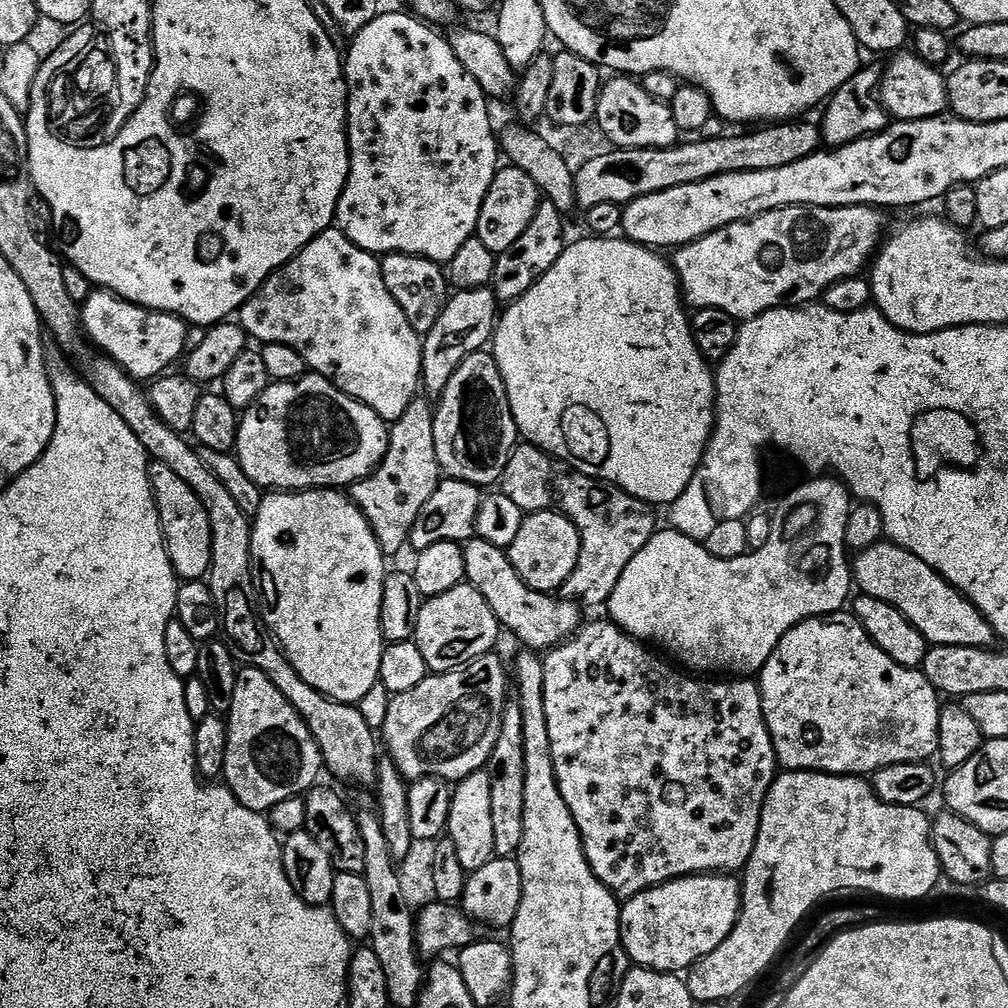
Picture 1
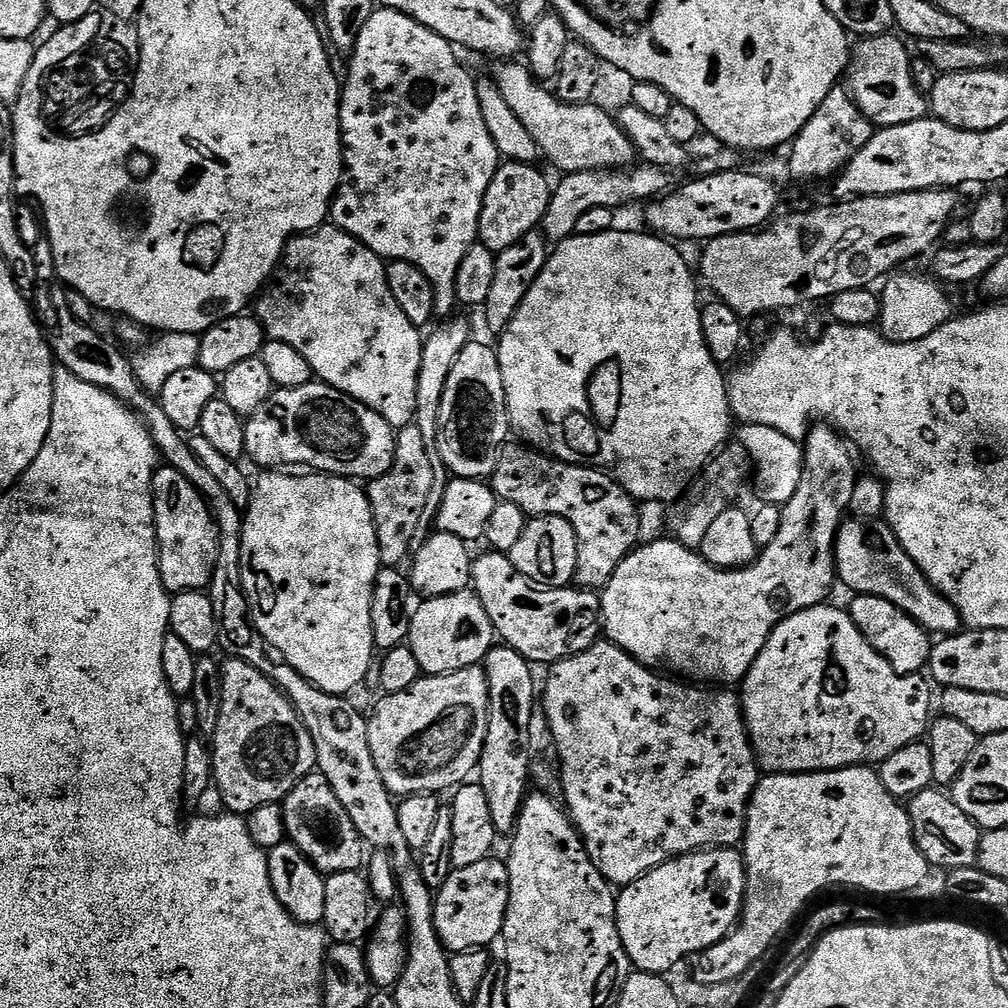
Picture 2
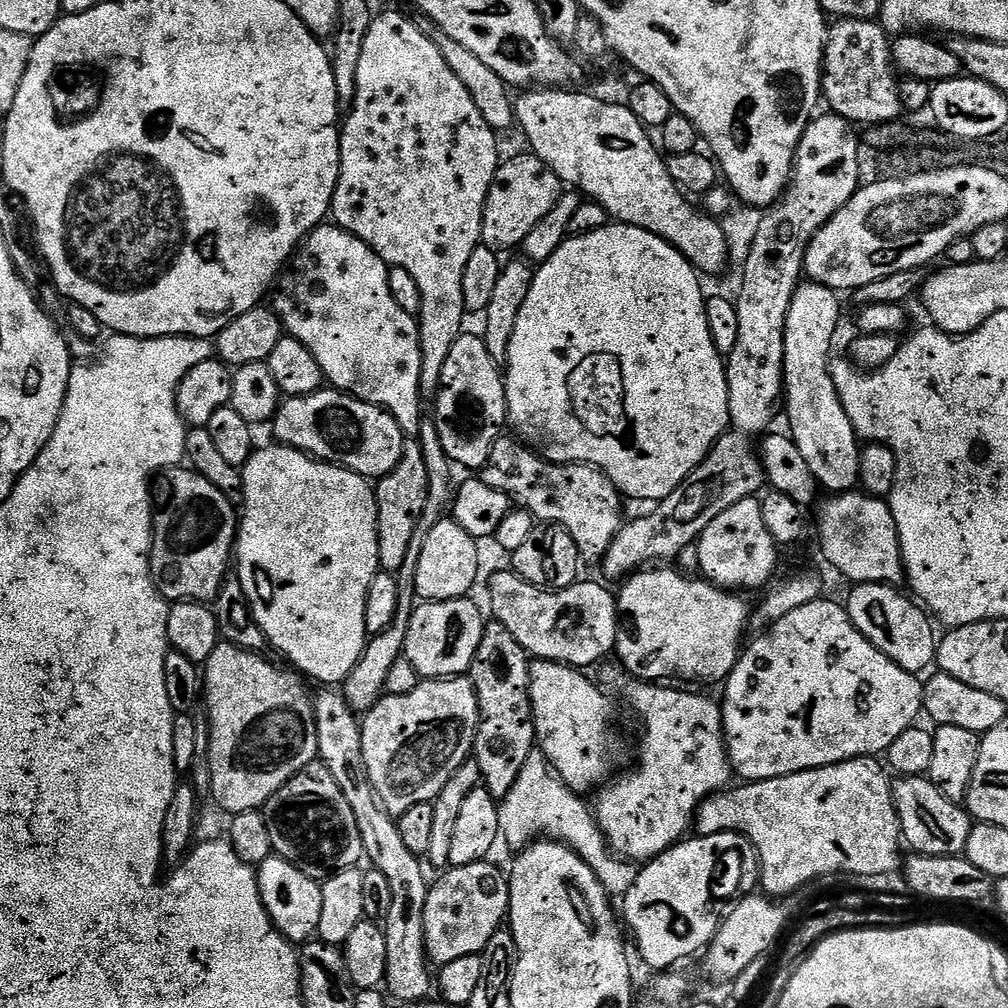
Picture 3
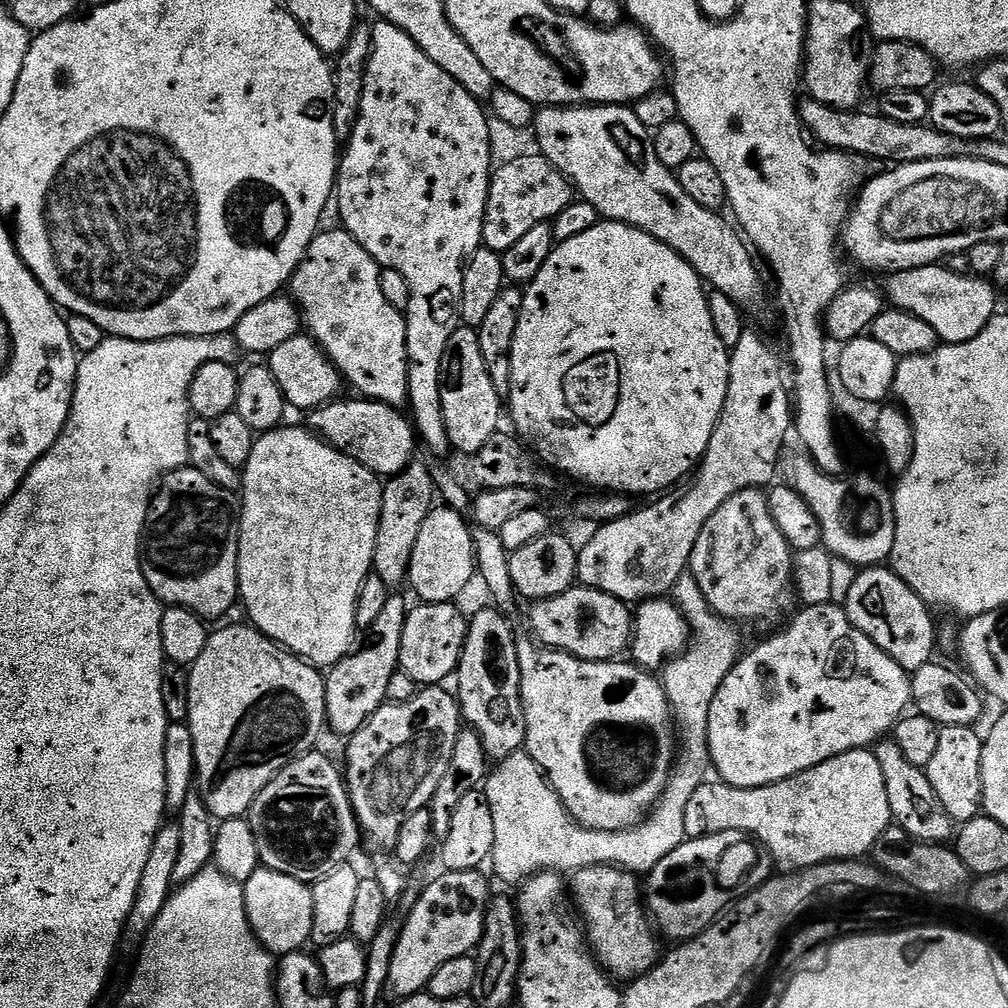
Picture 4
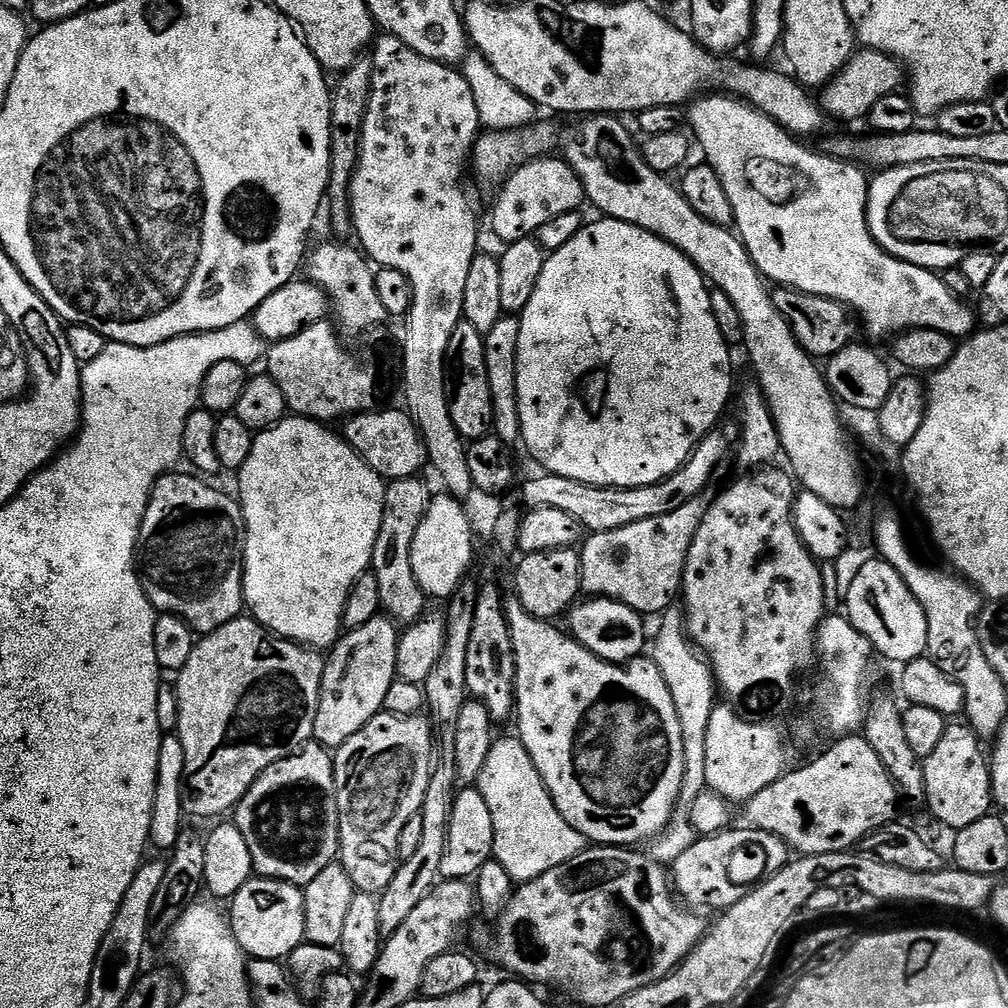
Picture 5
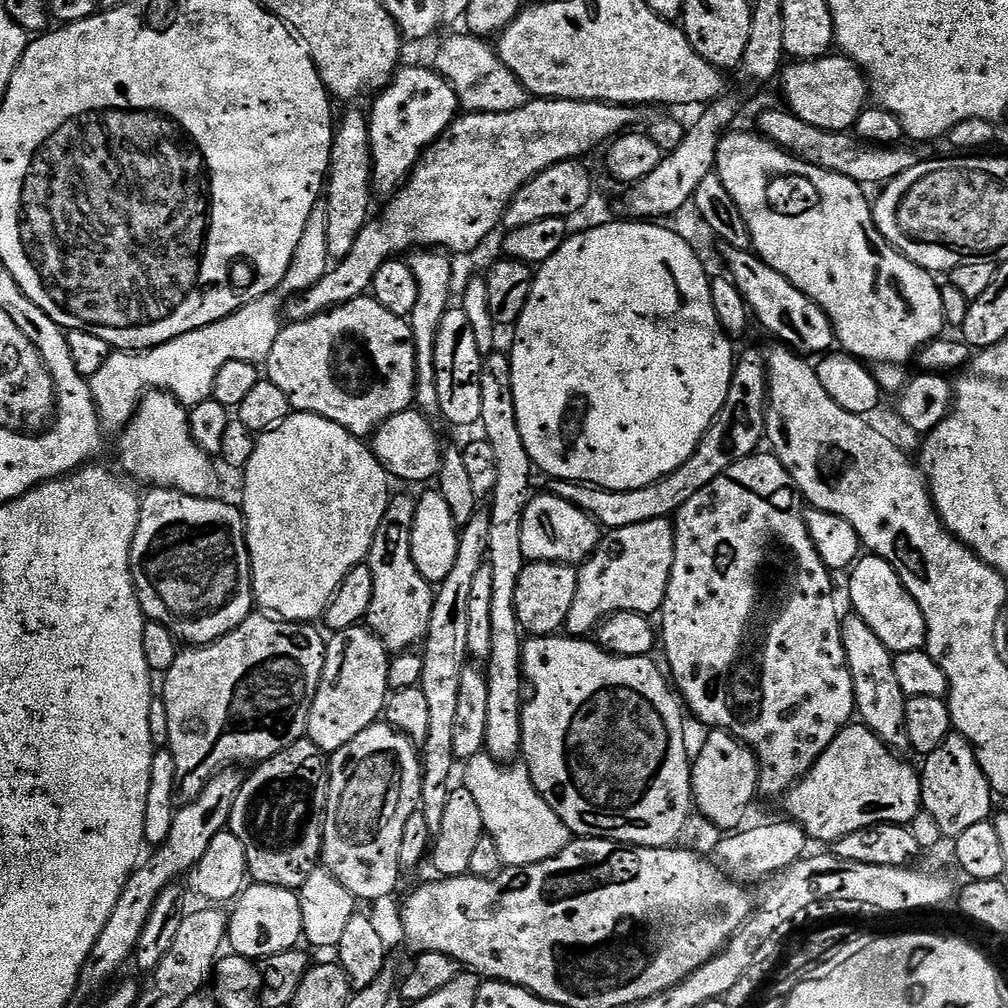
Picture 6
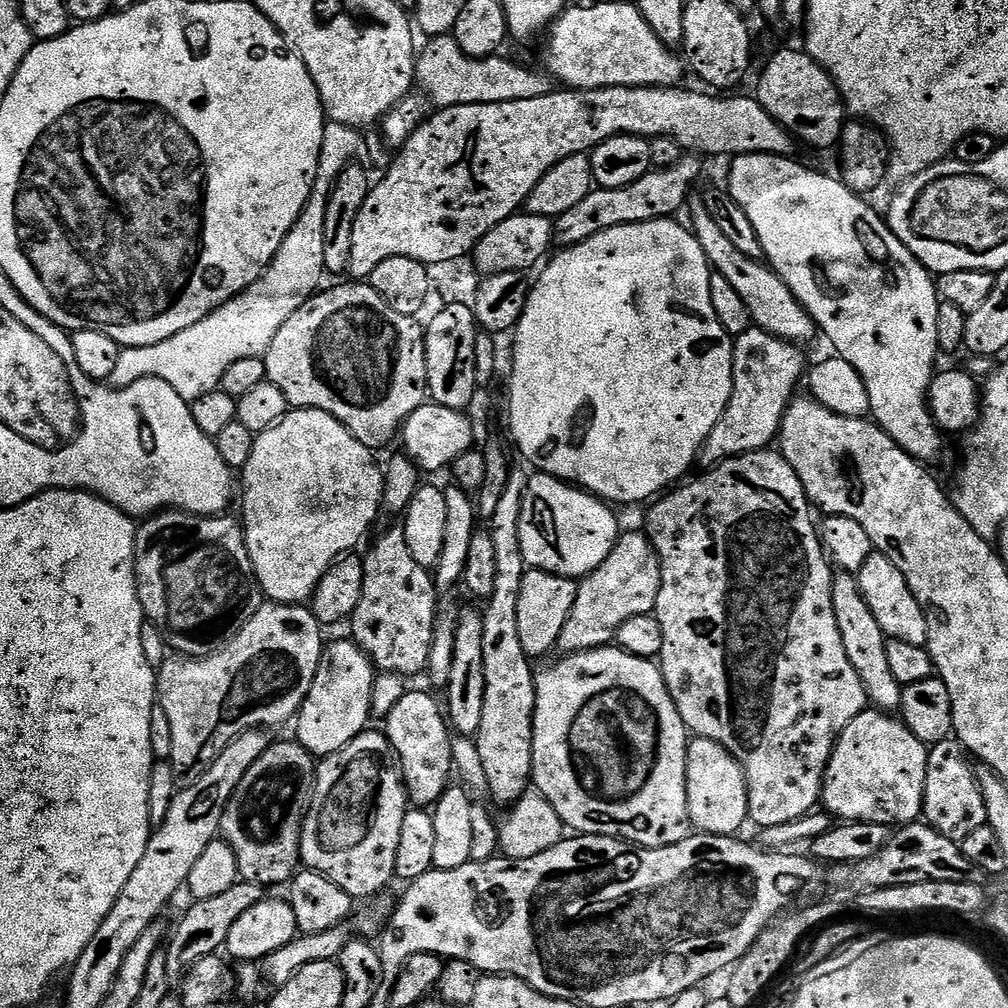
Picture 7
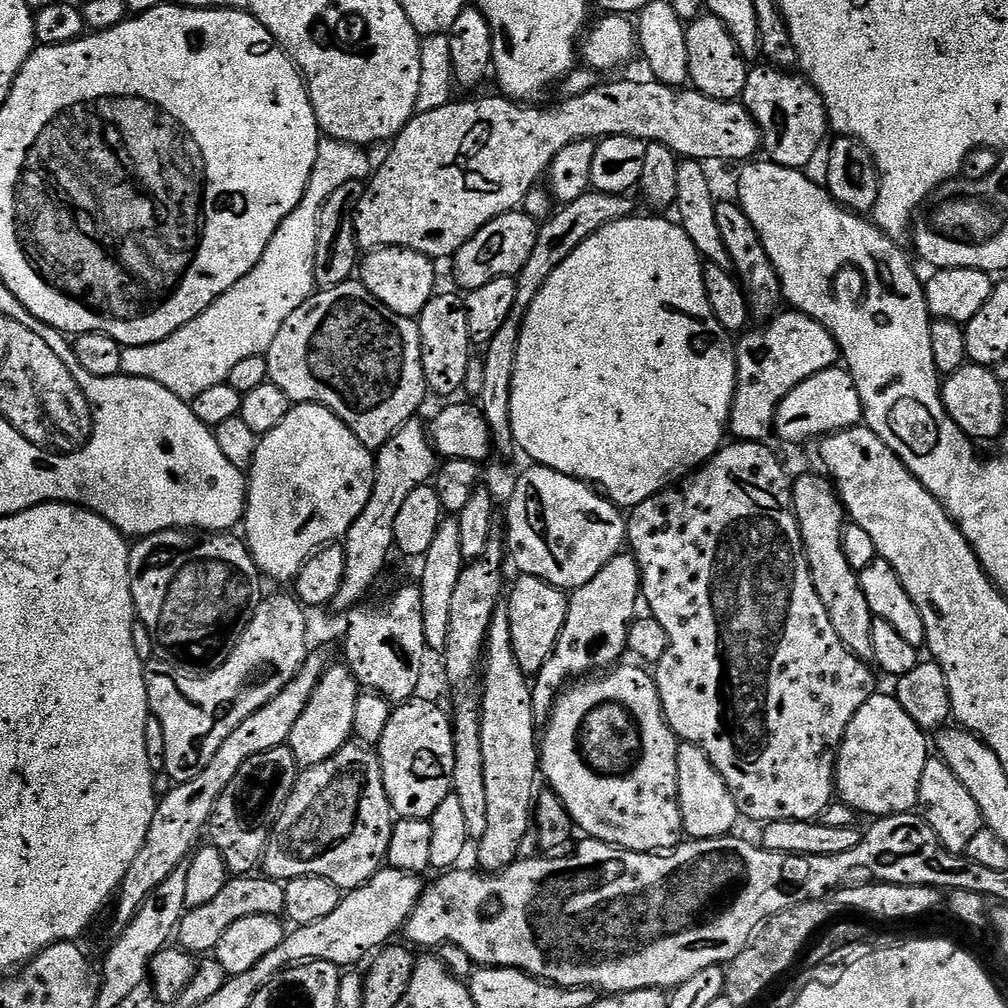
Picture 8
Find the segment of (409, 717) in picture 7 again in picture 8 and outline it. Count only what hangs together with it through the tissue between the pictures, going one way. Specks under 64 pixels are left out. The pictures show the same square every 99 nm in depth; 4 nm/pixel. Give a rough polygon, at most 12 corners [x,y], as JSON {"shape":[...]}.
{"shape":[[393,707],[378,745],[400,818],[431,820],[453,795],[449,713]]}

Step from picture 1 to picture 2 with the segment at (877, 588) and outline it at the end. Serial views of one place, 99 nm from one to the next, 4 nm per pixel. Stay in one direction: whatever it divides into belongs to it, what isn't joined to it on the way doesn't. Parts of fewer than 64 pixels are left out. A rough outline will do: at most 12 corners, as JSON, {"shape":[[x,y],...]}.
{"shape":[[845,519],[836,574],[849,593],[894,602],[929,634],[958,610],[887,522]]}

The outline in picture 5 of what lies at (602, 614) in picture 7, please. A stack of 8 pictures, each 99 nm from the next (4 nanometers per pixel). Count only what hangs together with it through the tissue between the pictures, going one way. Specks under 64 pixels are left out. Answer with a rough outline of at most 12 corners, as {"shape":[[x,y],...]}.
{"shape":[[708,506],[591,533],[581,589],[663,614]]}

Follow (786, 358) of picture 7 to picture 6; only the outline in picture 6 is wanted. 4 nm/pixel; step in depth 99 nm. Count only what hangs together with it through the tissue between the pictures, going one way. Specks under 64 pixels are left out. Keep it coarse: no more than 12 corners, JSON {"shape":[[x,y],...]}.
{"shape":[[739,353],[681,468],[638,490],[552,480],[604,530],[667,520],[765,436],[766,356]]}

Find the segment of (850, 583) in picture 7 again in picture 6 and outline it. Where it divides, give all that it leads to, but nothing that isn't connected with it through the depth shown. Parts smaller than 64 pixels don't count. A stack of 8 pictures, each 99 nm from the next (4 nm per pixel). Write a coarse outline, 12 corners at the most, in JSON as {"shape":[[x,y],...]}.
{"shape":[[855,614],[840,621],[856,712],[908,748],[894,653]]}

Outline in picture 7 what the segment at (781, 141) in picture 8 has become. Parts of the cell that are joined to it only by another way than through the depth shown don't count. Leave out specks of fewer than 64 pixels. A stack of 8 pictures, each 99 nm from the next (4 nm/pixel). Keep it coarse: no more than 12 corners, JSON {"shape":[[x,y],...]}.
{"shape":[[774,53],[754,95],[801,145],[832,149],[846,123],[831,74]]}

